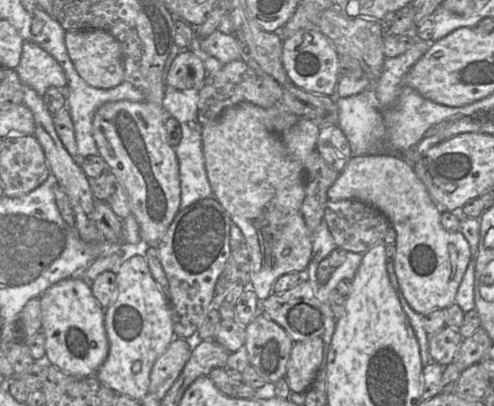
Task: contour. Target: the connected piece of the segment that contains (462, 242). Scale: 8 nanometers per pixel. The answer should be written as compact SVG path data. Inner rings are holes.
M368 154L368 155L358 156L358 157L351 157L349 162L342 170L342 172L339 174L334 184L328 189L327 197L329 200L332 201L348 200L348 199L359 200L361 202L364 202L374 207L387 218L387 220L390 223L390 226L396 232L396 241L395 241L396 253L394 256L393 265L398 280L398 284L399 284L399 289L402 292L409 306L416 313L420 315L426 315L427 313L433 310L447 309L450 305L455 303L455 298L456 298L459 285L465 274L467 266L472 259L470 246L460 231L449 232L442 227L440 222L440 217L442 212L440 212L436 207L436 203L431 199L425 185L417 176L417 174L413 170L412 165L409 162L404 160L399 154Z

